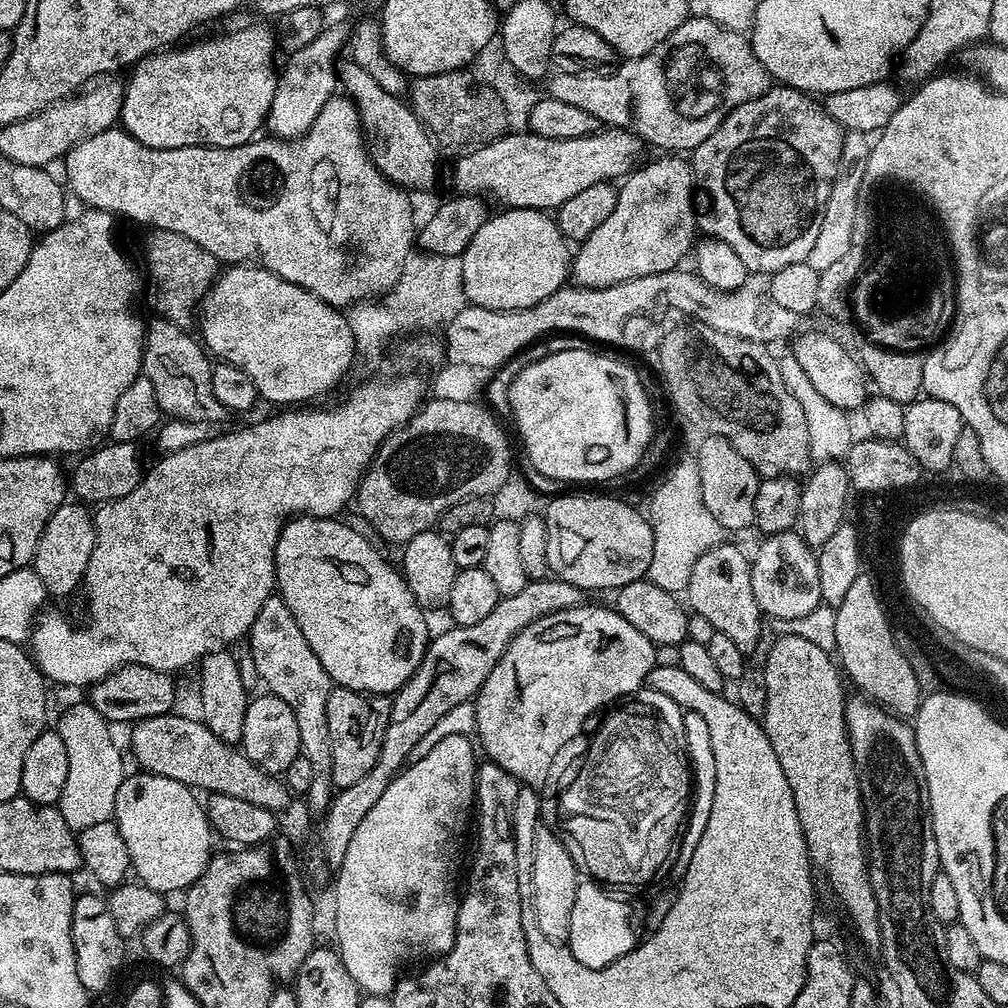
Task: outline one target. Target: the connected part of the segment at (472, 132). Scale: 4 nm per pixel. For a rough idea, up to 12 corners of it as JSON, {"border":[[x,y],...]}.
{"border":[[468,70],[417,76],[412,112],[441,149],[507,135],[503,100]]}

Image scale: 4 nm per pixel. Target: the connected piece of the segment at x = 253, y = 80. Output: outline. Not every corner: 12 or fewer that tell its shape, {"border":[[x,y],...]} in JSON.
{"border":[[240,28],[139,60],[119,123],[150,148],[265,127],[278,45]]}

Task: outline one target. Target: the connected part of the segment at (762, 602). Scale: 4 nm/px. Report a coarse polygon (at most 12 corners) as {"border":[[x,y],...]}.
{"border":[[799,531],[763,537],[754,598],[772,620],[822,601],[816,552]]}

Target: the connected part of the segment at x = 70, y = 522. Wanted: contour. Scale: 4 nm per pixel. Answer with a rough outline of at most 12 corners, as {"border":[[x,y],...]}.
{"border":[[66,502],[31,562],[49,597],[81,587],[96,522]]}

